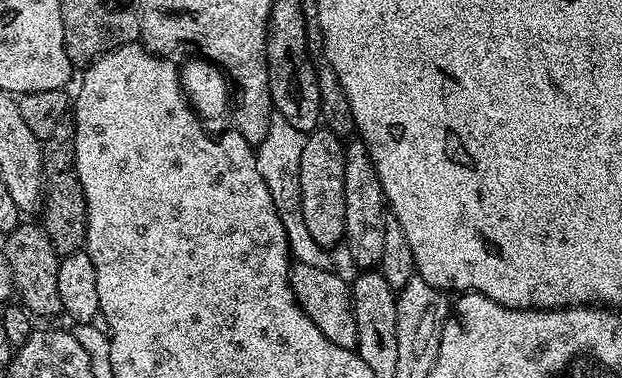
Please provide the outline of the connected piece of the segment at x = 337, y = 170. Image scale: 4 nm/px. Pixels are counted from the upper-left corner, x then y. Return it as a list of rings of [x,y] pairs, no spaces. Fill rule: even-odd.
[[[319,127],[306,134],[304,152],[300,154],[300,199],[304,207],[304,223],[320,247],[327,251],[345,238],[344,231],[344,159],[346,145],[333,131]]]

